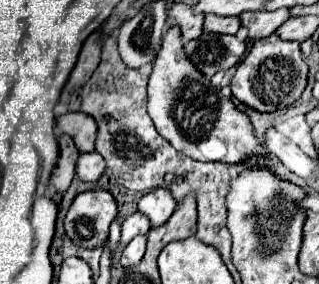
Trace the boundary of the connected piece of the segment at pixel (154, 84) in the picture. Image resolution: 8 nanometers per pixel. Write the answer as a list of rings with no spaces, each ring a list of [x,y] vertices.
[[[169,27],[163,35],[161,49],[153,59],[153,71],[149,75],[149,115],[157,127],[157,131],[181,153],[197,159],[197,161],[223,161],[223,163],[239,163],[249,155],[263,155],[265,149],[257,141],[251,119],[247,113],[239,111],[229,97],[221,93],[219,87],[211,85],[211,81],[191,63],[185,55],[185,39],[181,27]]]

